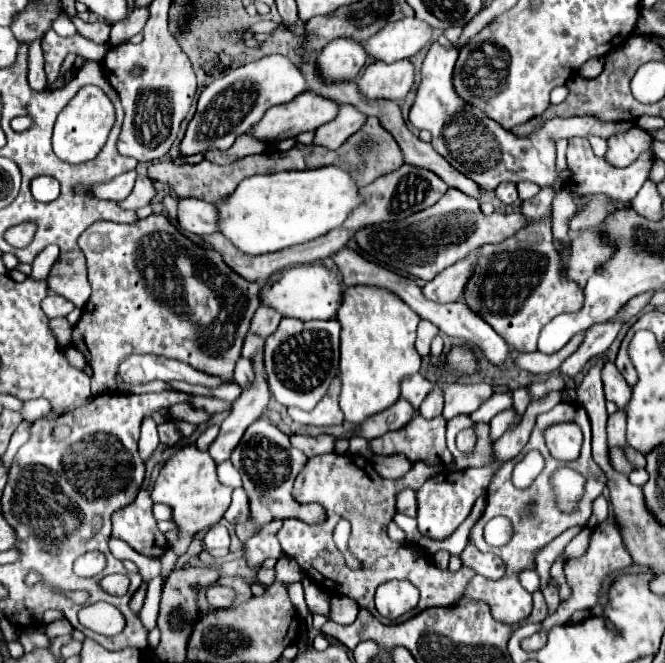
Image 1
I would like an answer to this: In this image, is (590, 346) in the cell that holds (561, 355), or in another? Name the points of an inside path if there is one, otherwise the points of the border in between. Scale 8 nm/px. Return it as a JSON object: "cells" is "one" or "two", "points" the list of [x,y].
{"cells":"two","points":[[558,373],[562,362],[578,349],[584,337],[583,332]]}

